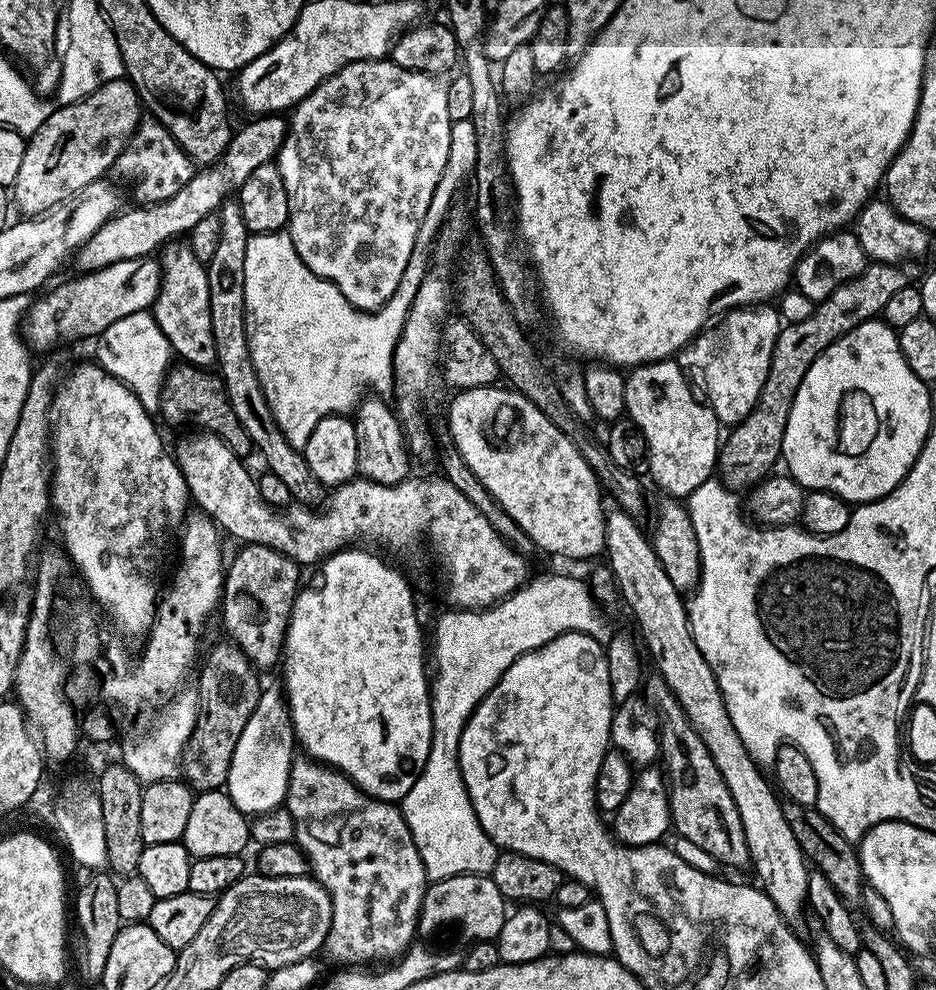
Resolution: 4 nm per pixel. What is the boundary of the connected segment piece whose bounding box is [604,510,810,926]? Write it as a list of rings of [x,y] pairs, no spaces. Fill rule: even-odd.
[[[609,511],[604,518],[604,552],[608,556],[606,564],[612,570],[612,579],[620,592],[623,607],[632,611],[640,627],[639,639],[644,648],[648,647],[656,663],[655,671],[664,677],[674,698],[678,698],[698,738],[706,742],[706,750],[710,750],[714,766],[718,766],[734,798],[734,806],[738,806],[738,814],[742,814],[750,864],[756,867],[759,887],[768,895],[770,902],[774,902],[780,917],[787,920],[789,925],[796,926],[808,904],[810,865],[798,846],[798,838],[794,838],[794,830],[790,830],[790,822],[786,822],[781,797],[769,777],[760,773],[763,772],[761,765],[752,759],[742,738],[738,738],[738,730],[734,730],[734,722],[726,710],[718,682],[692,637],[685,597],[674,586],[674,582],[666,578],[666,570],[662,570],[662,562],[658,562],[658,554],[654,554],[651,539],[645,529],[631,520],[624,511],[613,511]]]

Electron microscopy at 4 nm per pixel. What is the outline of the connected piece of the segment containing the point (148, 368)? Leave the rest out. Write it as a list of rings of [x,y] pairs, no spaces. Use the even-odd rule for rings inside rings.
[[[151,311],[129,314],[126,318],[118,318],[114,326],[110,326],[99,337],[100,349],[95,359],[100,367],[118,378],[128,389],[140,399],[144,409],[150,413],[160,412],[160,389],[164,387],[164,377],[174,360],[172,347],[168,344],[166,334],[158,326],[156,317]]]

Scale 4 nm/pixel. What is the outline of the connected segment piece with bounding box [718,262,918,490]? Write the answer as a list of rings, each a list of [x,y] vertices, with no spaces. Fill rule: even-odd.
[[[869,262],[864,272],[858,274],[850,282],[838,286],[830,298],[819,301],[808,318],[802,321],[785,323],[780,329],[774,342],[774,354],[770,358],[770,370],[766,374],[766,382],[762,382],[762,394],[758,394],[758,402],[754,402],[754,410],[746,414],[746,418],[740,424],[731,429],[732,432],[723,437],[718,453],[718,476],[726,487],[733,490],[751,489],[760,483],[773,471],[775,464],[779,465],[782,460],[782,438],[786,434],[786,422],[790,422],[790,410],[794,406],[794,398],[798,394],[798,386],[802,386],[802,378],[806,378],[806,370],[814,366],[818,357],[831,346],[835,340],[842,338],[850,330],[857,328],[862,322],[877,319],[883,313],[886,301],[894,295],[902,286],[916,284],[917,265],[912,262],[902,264],[878,264]]]

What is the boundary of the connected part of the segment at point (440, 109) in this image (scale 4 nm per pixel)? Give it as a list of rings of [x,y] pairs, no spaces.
[[[390,58],[355,60],[342,66],[342,70],[330,74],[330,78],[326,78],[317,88],[310,90],[310,94],[306,94],[306,98],[302,98],[302,102],[298,102],[287,117],[288,133],[274,161],[280,168],[282,182],[286,182],[287,234],[294,242],[294,250],[298,250],[302,262],[310,266],[314,274],[338,286],[344,297],[361,312],[376,311],[390,299],[394,290],[398,290],[398,282],[402,282],[402,270],[406,270],[406,262],[410,262],[410,254],[414,250],[414,242],[418,238],[422,218],[426,218],[426,206],[430,206],[430,198],[434,198],[434,186],[438,186],[438,178],[442,178],[442,170],[446,170],[452,129],[452,121],[446,106],[448,83],[447,79],[430,72],[406,70]]]

